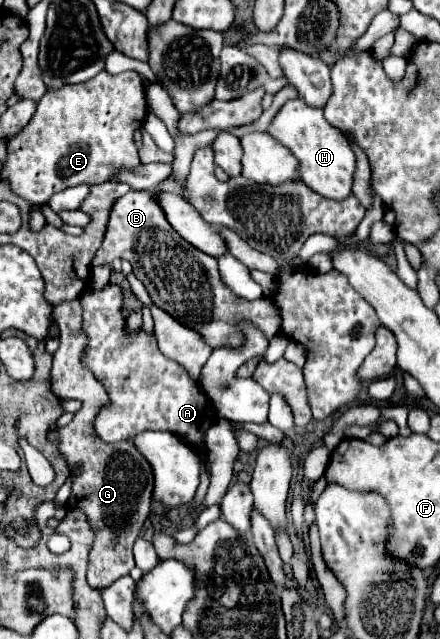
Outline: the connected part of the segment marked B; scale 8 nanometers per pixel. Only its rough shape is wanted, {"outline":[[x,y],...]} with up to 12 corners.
{"outline":[[157,190],[113,202],[93,266],[129,260],[153,304],[213,348],[239,320],[281,330],[273,298],[237,300],[217,260],[165,222]]}

